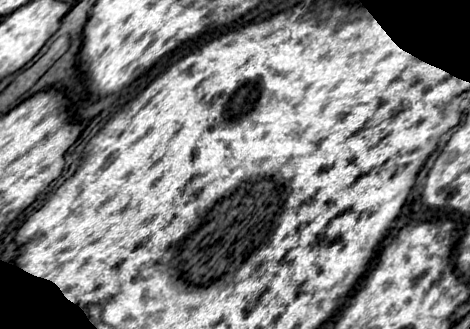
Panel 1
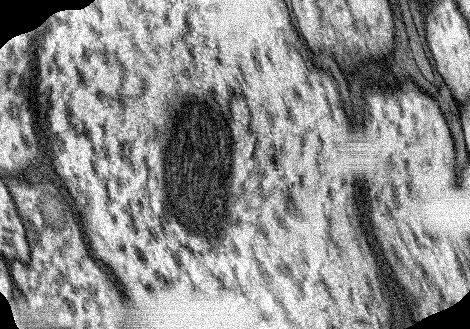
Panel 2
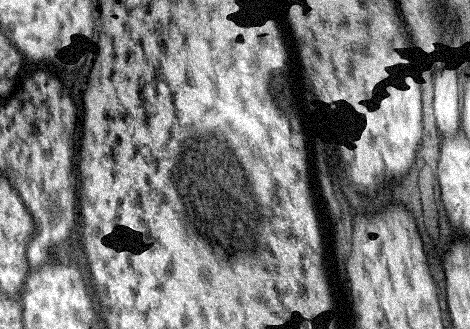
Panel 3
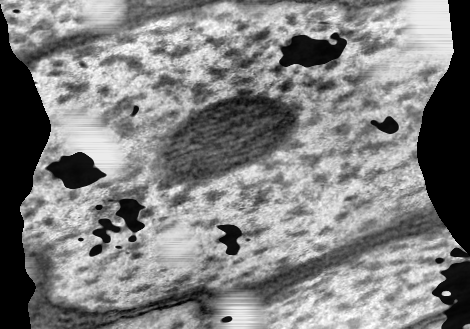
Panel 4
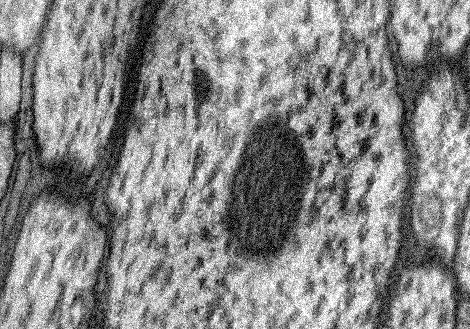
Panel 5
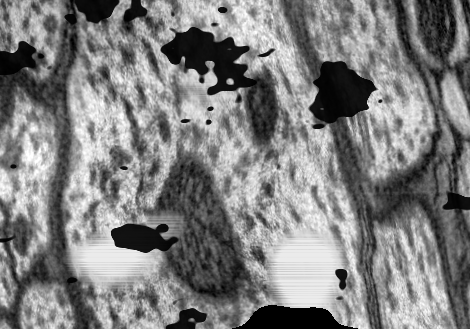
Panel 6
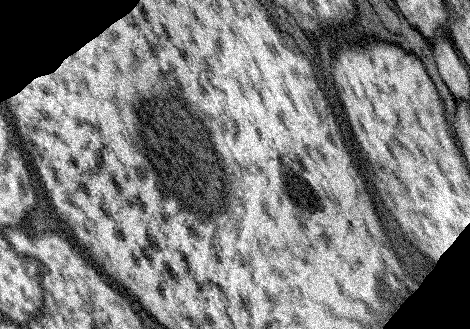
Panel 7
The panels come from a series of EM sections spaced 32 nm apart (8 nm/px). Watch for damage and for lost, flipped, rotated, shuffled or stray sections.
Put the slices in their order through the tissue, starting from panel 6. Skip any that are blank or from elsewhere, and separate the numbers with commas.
6, 1, 7, 3, 5, 2, 4

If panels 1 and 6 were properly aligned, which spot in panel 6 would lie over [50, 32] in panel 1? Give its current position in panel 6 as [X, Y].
[460, 164]

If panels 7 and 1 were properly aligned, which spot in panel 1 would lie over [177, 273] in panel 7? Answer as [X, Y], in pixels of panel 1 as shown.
[349, 197]

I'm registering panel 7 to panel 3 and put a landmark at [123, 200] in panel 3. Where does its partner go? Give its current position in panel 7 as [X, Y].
[115, 211]

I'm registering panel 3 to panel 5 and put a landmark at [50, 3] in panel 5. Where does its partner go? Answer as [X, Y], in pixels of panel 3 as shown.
[403, 11]

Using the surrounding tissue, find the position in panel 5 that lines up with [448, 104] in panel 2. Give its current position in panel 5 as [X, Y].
[23, 123]

